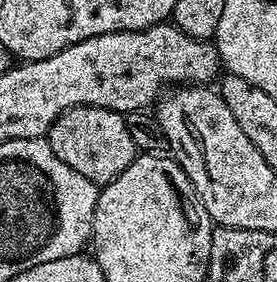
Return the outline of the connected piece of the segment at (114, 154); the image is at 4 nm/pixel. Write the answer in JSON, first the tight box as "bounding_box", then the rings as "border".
{"bounding_box":[45,107,137,185],"border":[[[70,107],[56,117],[45,138],[65,165],[97,185],[113,182],[137,154],[133,137],[129,137],[126,118],[120,112],[104,107]]]}

